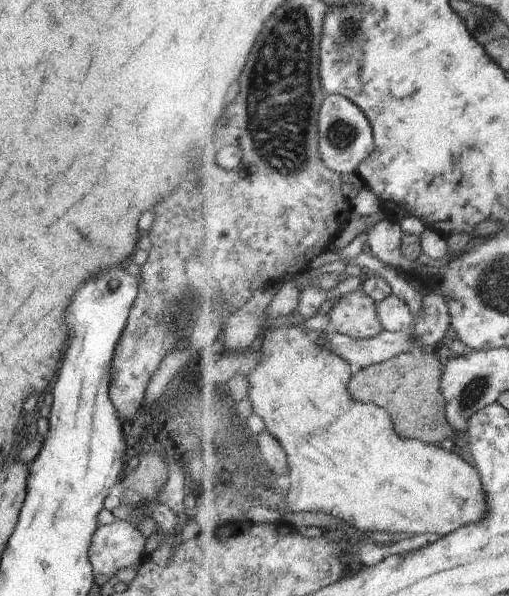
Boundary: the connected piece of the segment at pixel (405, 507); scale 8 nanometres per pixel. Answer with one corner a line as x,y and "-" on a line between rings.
278,323
268,325
265,334
263,334
262,363
258,365
258,369
254,369
254,373
250,373
243,380
248,391
248,399
253,405
253,412
259,415
264,422
264,428
284,447
289,459
290,493
282,505
283,514
299,511
324,512
342,519
342,522
345,521
344,528
366,535
375,531
390,534
406,533
409,536
430,533
433,538
437,539
454,533
456,529
460,529
464,525
476,525
476,523
484,521
488,517
486,515
488,513
488,499
486,499
485,487
482,484
482,477
478,469
464,461
456,450
449,445
437,446
436,444
426,444
421,440
400,437
395,430
392,417
382,407
354,400
348,387
348,383
352,381
353,377
350,373
352,371
350,363
332,353
330,349
326,349
324,345
320,345
319,333
317,331
306,331
306,329
302,329
302,325
290,325
290,327
288,325
279,326

